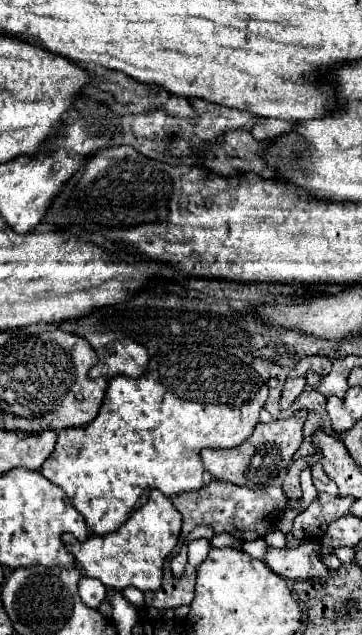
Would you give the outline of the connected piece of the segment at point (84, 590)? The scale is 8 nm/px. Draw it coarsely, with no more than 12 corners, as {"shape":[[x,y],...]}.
{"shape":[[82,576],[78,594],[86,606],[98,608],[106,598],[106,586]]}

